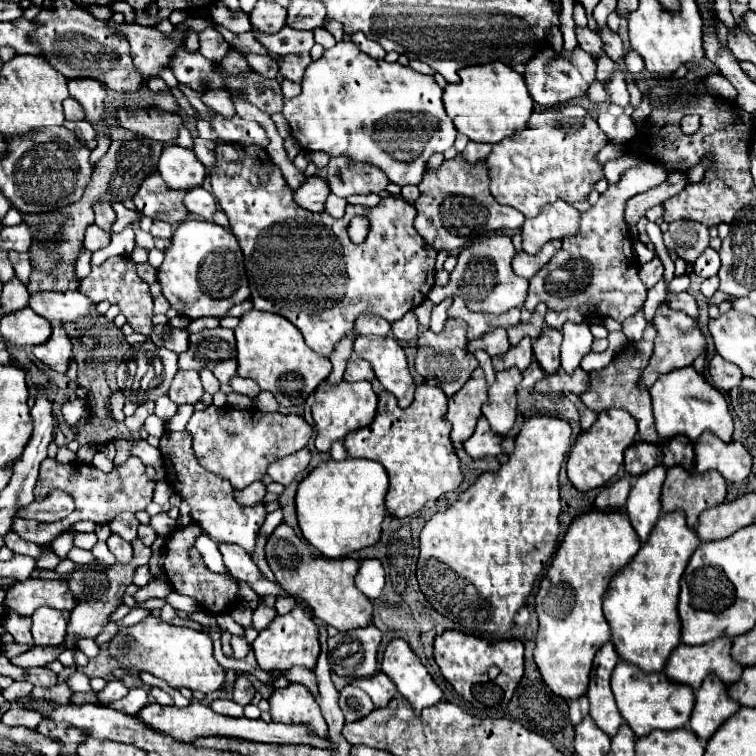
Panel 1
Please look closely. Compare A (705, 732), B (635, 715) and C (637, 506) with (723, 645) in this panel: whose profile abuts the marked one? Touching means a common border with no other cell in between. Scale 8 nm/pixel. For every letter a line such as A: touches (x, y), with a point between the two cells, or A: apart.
A: touches (711, 675)
B: touches (677, 683)
C: apart

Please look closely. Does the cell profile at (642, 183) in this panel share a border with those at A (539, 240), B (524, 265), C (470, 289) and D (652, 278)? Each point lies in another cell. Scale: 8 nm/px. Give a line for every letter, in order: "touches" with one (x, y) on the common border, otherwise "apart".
A: touches (578, 230)
B: touches (548, 262)
C: touches (527, 292)
D: touches (641, 279)

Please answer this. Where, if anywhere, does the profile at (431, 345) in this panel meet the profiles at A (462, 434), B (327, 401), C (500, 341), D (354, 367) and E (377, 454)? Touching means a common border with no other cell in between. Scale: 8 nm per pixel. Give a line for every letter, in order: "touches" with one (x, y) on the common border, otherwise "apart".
A: touches (465, 383)
B: apart
C: touches (467, 348)
D: apart
E: touches (437, 386)

